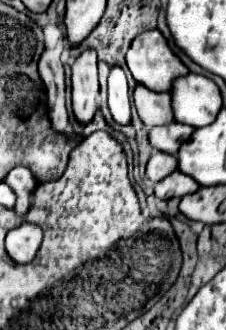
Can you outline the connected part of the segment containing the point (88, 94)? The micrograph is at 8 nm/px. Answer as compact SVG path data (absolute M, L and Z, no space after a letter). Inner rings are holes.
M84 50L72 64L72 108L78 122L88 124L98 108L96 50Z

